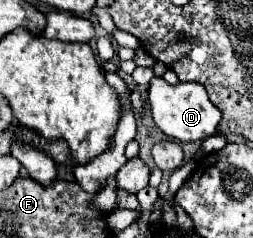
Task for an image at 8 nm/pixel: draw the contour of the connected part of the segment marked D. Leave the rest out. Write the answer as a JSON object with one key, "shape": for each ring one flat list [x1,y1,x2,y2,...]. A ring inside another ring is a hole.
{"shape":[[154,76,148,84,148,104,152,110,154,124,170,138,176,138,180,142,198,142,202,138,208,138,216,132,218,120,222,118,222,112,208,100,206,90,200,84,188,82,188,84,168,84,164,78]]}

